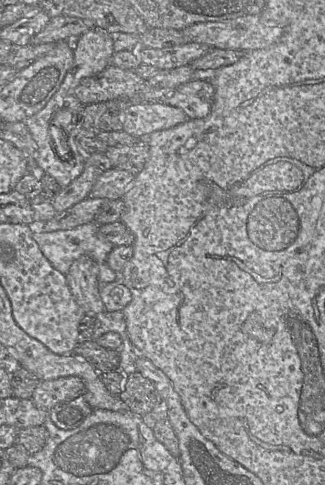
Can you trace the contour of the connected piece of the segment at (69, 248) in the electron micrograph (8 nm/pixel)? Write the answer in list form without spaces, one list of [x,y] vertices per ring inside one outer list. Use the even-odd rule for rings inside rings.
[[[90,222],[69,230],[44,232],[34,229],[33,239],[37,242],[41,252],[51,265],[64,275],[68,273],[75,260],[83,255],[91,257],[98,269],[99,282],[106,284],[118,280],[119,273],[113,271],[107,264],[107,257],[114,248],[114,245],[100,236],[99,226],[96,222]]]

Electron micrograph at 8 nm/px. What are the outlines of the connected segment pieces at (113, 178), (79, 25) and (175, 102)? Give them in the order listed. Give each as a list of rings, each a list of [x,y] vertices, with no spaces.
[[[117,168],[101,172],[92,187],[89,197],[105,200],[123,199],[135,176],[127,170]]]
[[[53,12],[49,23],[32,38],[30,44],[37,45],[75,40],[91,28],[93,28],[92,24],[81,18]]]
[[[198,74],[191,81],[179,86],[162,102],[181,108],[189,119],[207,117],[214,101],[215,88],[205,74]]]

